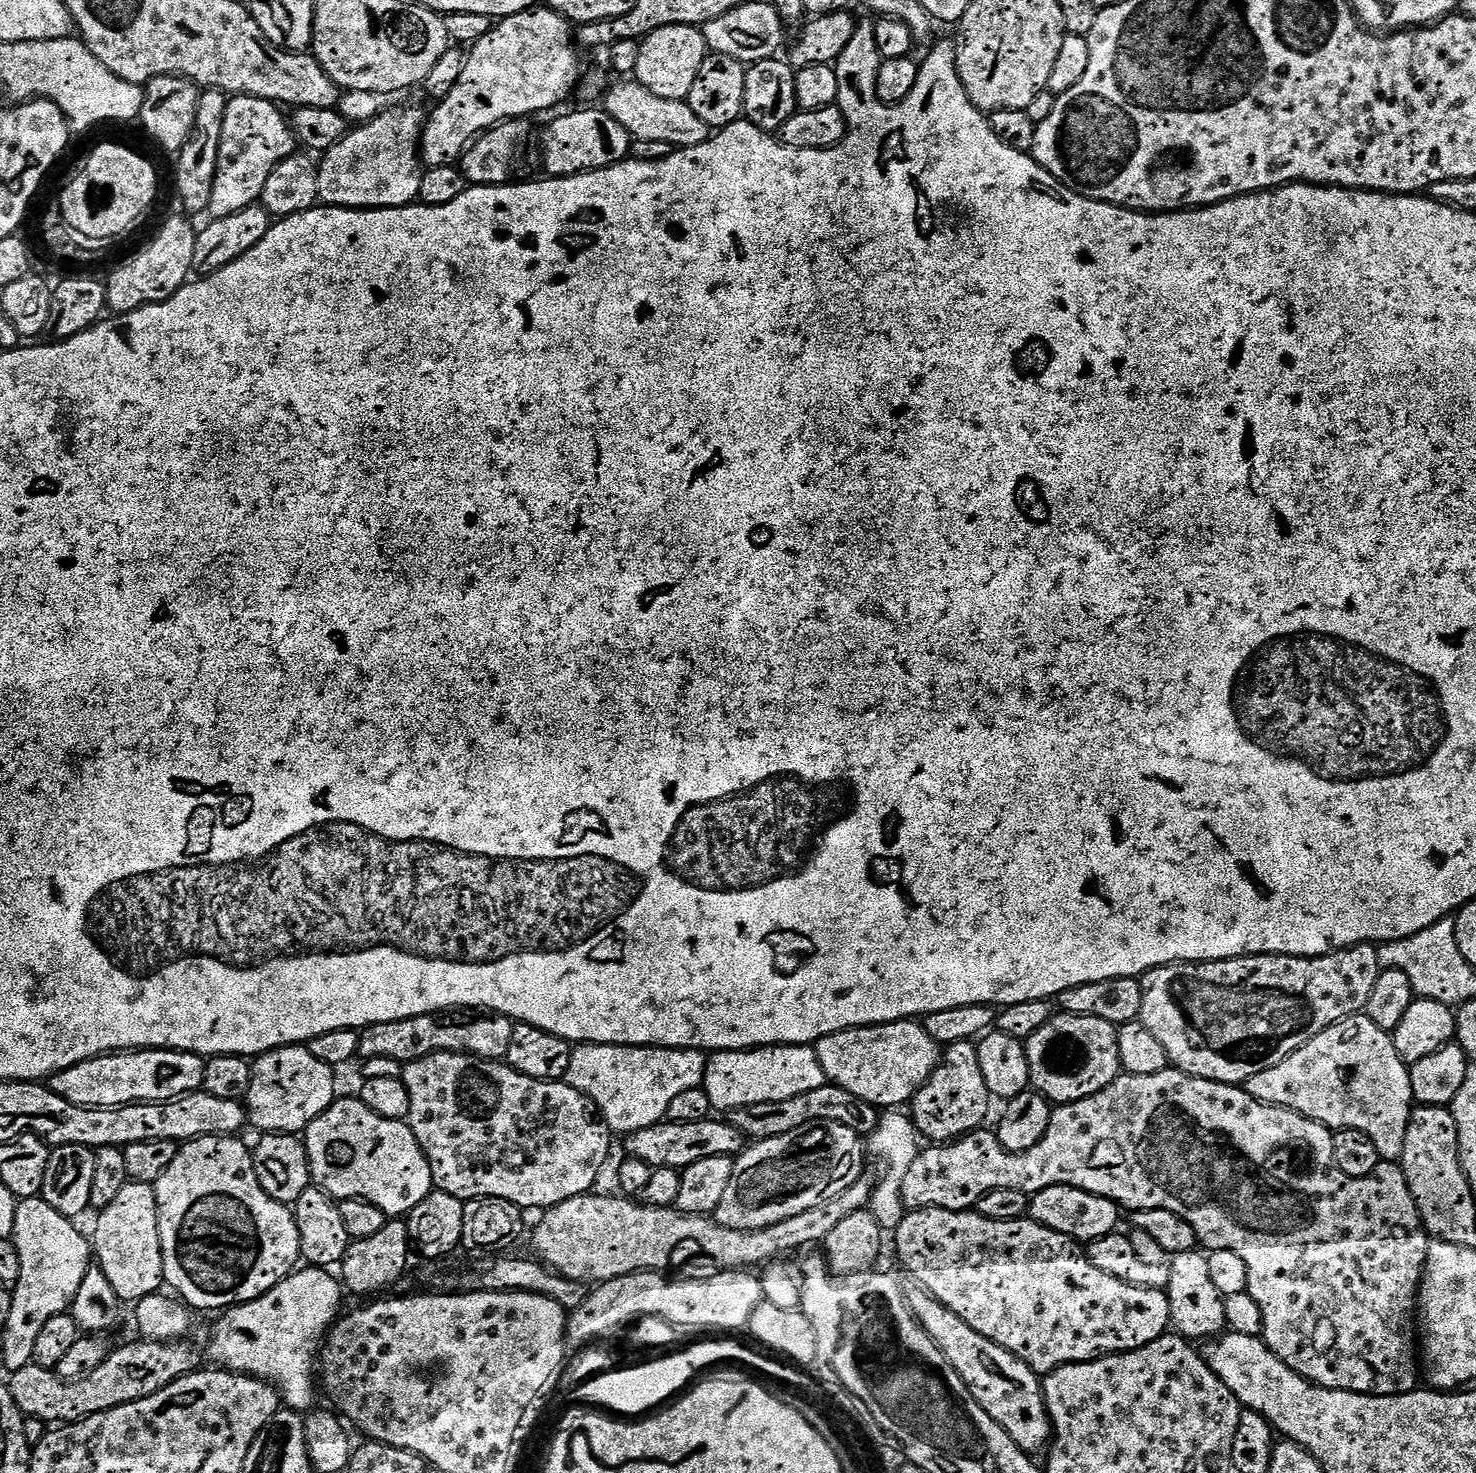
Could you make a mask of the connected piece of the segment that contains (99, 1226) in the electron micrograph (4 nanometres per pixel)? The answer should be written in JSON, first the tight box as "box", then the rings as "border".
{"box":[94,1182,165,1302],"border":[[[128,1182],[108,1208],[99,1213],[100,1221],[96,1224],[96,1240],[94,1236],[94,1256],[100,1260],[99,1271],[104,1274],[114,1294],[121,1302],[128,1300],[144,1300],[152,1296],[161,1287],[165,1287],[164,1279],[164,1242],[160,1230],[160,1202],[156,1199],[155,1187],[151,1184]]]}

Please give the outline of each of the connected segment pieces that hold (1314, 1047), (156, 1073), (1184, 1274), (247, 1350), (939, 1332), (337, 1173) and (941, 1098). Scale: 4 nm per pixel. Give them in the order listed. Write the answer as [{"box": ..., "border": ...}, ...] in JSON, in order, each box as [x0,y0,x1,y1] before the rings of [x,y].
[{"box":[1242,1014,1414,1162],"border":[[[1367,1014],[1353,1016],[1340,1024],[1327,1028],[1318,1038],[1306,1042],[1302,1050],[1290,1054],[1286,1062],[1254,1074],[1242,1086],[1245,1092],[1263,1104],[1272,1104],[1276,1108],[1288,1108],[1292,1112],[1301,1112],[1306,1118],[1316,1120],[1333,1130],[1353,1128],[1364,1132],[1378,1146],[1381,1157],[1388,1162],[1405,1155],[1408,1146],[1408,1134],[1414,1115],[1412,1099],[1412,1074],[1409,1065],[1398,1054],[1395,1039],[1374,1023]]]},{"box":[51,1048,205,1108],"border":[[[166,1048],[125,1050],[72,1066],[51,1077],[54,1094],[83,1108],[124,1108],[128,1104],[146,1104],[166,1100],[181,1100],[204,1087],[205,1057],[194,1052],[173,1052]]]},{"box":[1168,1250,1229,1342],"border":[[[1193,1250],[1173,1255],[1170,1262],[1171,1282],[1168,1287],[1175,1331],[1192,1342],[1211,1341],[1229,1327],[1225,1299],[1214,1284],[1207,1257],[1199,1252],[1201,1251]]]},{"box":[212,1266,342,1413],"border":[[[304,1266],[265,1296],[248,1304],[237,1304],[217,1326],[212,1340],[212,1356],[220,1363],[217,1365],[241,1376],[267,1380],[278,1389],[289,1409],[307,1413],[313,1407],[312,1367],[317,1367],[322,1341],[341,1315],[342,1284],[332,1274],[323,1268]]]},{"box":[908,1290,1052,1454],"border":[[[923,1290],[909,1291],[908,1304],[926,1334],[942,1350],[942,1354],[958,1370],[962,1382],[974,1394],[978,1406],[1014,1438],[1014,1442],[1022,1451],[1029,1454],[1043,1453],[1049,1447],[1052,1435],[1052,1419],[1048,1416],[1048,1407],[1044,1405],[1044,1389],[1042,1380],[1026,1362],[998,1346],[990,1338],[978,1334],[978,1330],[971,1328],[954,1310],[950,1310],[942,1302],[938,1302],[929,1293]]]},{"box":[303,1098,434,1218],"border":[[[358,1098],[337,1099],[303,1133],[304,1149],[308,1151],[308,1165],[312,1171],[315,1187],[328,1193],[337,1201],[365,1200],[378,1206],[390,1218],[407,1217],[407,1212],[415,1213],[420,1205],[434,1191],[432,1171],[426,1153],[420,1148],[411,1127],[405,1121],[382,1118],[370,1110]]]},{"box":[910,1043,990,1142],"border":[[[975,1043],[949,1044],[932,1077],[916,1092],[910,1101],[910,1119],[916,1131],[928,1142],[955,1142],[979,1129],[988,1116],[990,1093],[978,1058]]]}]

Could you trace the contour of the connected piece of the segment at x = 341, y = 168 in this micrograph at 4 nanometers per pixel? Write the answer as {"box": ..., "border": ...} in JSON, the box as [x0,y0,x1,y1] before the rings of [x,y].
{"box":[318,106,426,208],"border":[[[405,106],[397,111],[384,113],[368,123],[349,131],[348,136],[323,153],[318,164],[320,174],[320,199],[334,208],[406,208],[421,199],[424,187],[422,178],[422,137],[426,125],[426,112]]]}

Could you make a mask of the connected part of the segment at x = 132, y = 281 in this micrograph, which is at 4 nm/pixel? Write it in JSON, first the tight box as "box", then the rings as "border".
{"box":[106,215,198,314],"border":[[[183,215],[172,216],[160,228],[153,244],[136,252],[125,264],[120,264],[106,277],[108,303],[112,308],[121,308],[124,314],[140,309],[147,304],[160,304],[172,299],[180,288],[189,283],[192,264],[196,259],[196,238],[198,232],[193,221]]]}

